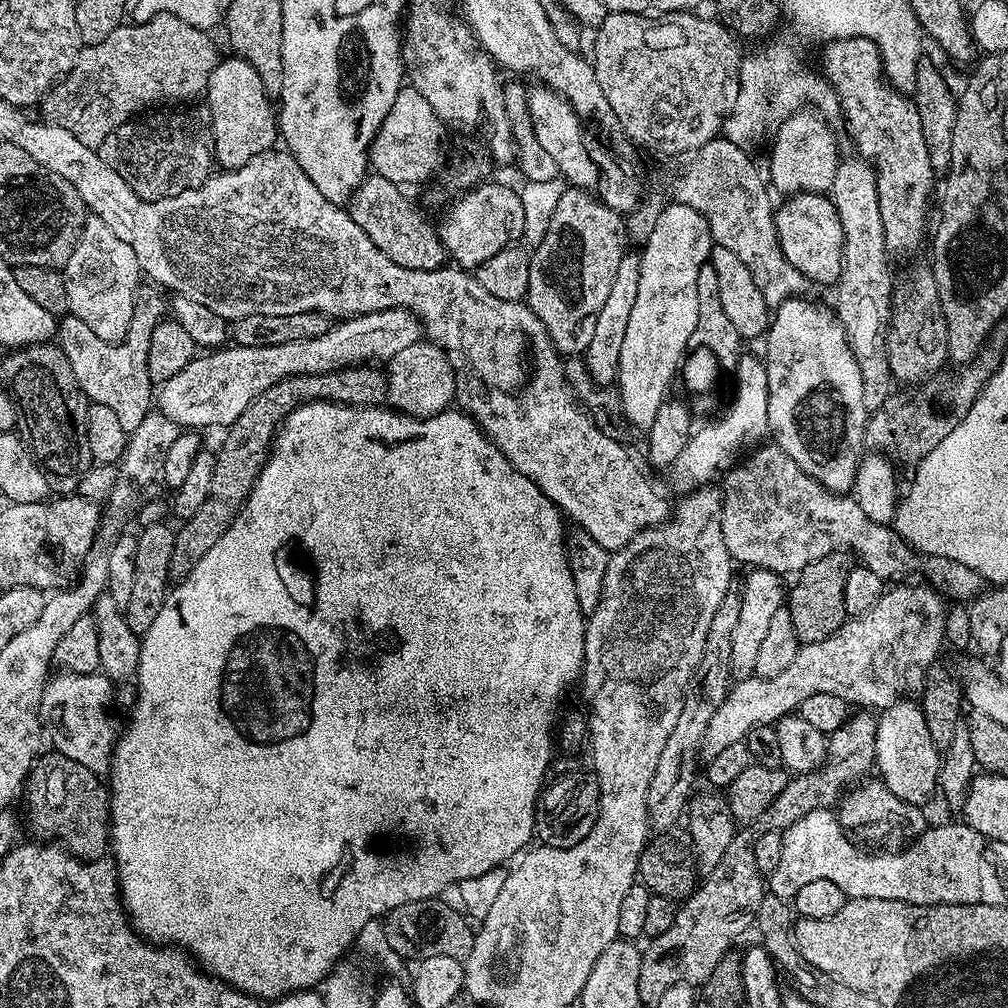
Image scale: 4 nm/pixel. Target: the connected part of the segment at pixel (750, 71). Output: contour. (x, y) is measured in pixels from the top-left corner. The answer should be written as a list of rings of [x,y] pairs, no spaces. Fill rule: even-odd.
[[[768,44],[753,56],[745,55],[740,61],[738,102],[734,102],[734,110],[724,117],[723,139],[748,150],[752,143],[759,142],[768,128],[775,129],[791,112],[801,111],[805,106],[835,113],[838,108],[836,93],[829,88],[823,75],[813,72],[788,44]]]

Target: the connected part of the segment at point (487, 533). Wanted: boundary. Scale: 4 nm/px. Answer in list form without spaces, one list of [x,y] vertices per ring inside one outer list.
[[[315,400],[313,404],[304,404],[301,408],[294,409],[282,421],[268,460],[226,534],[222,534],[222,538],[218,538],[218,542],[214,542],[214,546],[210,546],[210,550],[198,558],[188,577],[169,591],[150,630],[142,634],[140,661],[134,677],[136,704],[130,711],[132,721],[117,739],[110,769],[110,856],[116,861],[120,898],[134,931],[157,946],[175,946],[187,952],[199,961],[209,976],[223,980],[225,984],[232,985],[248,996],[254,996],[261,1002],[281,1000],[289,992],[306,992],[327,981],[333,975],[335,968],[332,967],[335,966],[336,959],[351,944],[355,945],[359,941],[360,931],[366,922],[380,920],[390,910],[406,902],[439,897],[443,888],[451,889],[461,880],[477,878],[488,870],[507,865],[513,857],[523,853],[533,843],[531,840],[532,831],[536,828],[536,812],[532,807],[540,796],[540,787],[544,784],[544,775],[552,760],[552,740],[554,744],[554,733],[561,719],[560,699],[567,694],[568,687],[575,680],[577,683],[581,679],[584,666],[586,615],[579,609],[575,594],[570,552],[566,544],[564,548],[564,524],[566,525],[565,517],[552,500],[546,498],[544,491],[530,478],[516,471],[510,461],[492,445],[484,431],[473,422],[472,417],[462,410],[449,410],[421,418],[408,416],[388,406],[355,408],[334,404],[331,400]]]

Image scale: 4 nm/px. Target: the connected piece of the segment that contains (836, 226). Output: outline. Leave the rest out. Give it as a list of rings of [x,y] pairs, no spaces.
[[[797,192],[789,195],[785,200],[788,201],[781,208],[779,205],[775,209],[774,217],[776,220],[776,237],[786,262],[790,262],[790,266],[794,266],[794,270],[801,272],[806,279],[812,281],[813,285],[835,285],[842,270],[843,232],[838,212],[836,212],[831,200],[827,195],[819,192]]]

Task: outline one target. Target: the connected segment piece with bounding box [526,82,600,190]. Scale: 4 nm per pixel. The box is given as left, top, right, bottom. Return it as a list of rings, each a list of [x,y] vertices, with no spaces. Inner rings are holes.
[[[539,82],[533,85],[533,88],[527,89],[526,99],[530,122],[534,122],[534,134],[538,137],[538,146],[548,151],[550,159],[557,164],[565,185],[585,190],[595,189],[600,182],[600,171],[594,158],[590,158],[589,145],[584,144],[585,125],[582,123],[582,117],[576,113],[574,106],[570,106],[570,102],[566,102],[566,98],[558,95],[553,88],[547,88]]]

